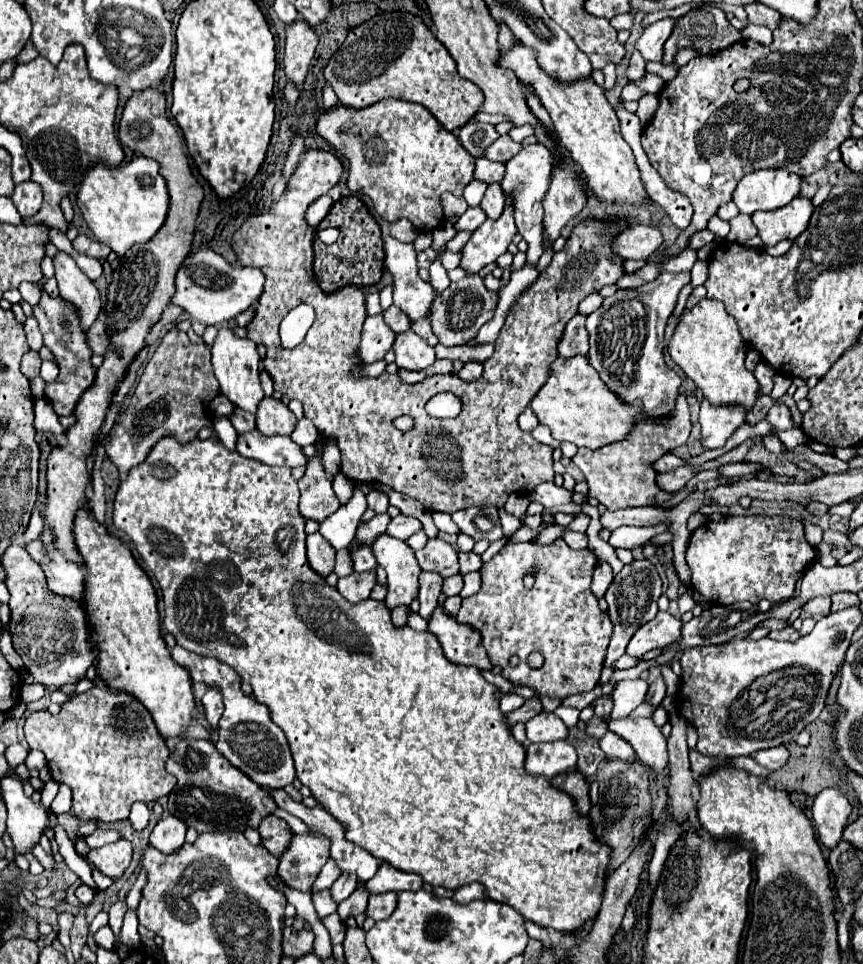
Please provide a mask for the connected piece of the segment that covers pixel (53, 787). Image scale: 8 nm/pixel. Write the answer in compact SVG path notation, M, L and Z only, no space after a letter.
M50 779L41 791L42 803L44 803L44 805L50 805L50 803L52 803L52 799L56 797L56 793L58 793L58 783L56 783L54 779Z

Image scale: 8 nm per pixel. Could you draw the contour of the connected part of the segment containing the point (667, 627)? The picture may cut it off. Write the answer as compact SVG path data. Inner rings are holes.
M658 611L652 621L642 625L642 629L638 629L638 633L634 633L634 637L628 643L626 653L632 657L642 657L644 653L648 653L652 649L666 647L666 645L678 641L680 627L682 627L680 619L676 619L668 611Z

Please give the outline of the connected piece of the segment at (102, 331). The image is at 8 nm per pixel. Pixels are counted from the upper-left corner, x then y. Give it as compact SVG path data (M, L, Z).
M94 321L94 325L86 331L86 343L90 345L90 349L96 355L104 355L106 347L108 347L108 335L106 335L106 327L102 321Z

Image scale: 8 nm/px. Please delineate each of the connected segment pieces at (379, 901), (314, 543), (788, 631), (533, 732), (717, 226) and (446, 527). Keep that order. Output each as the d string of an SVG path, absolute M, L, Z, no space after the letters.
M380 893L380 895L370 895L368 899L368 917L372 917L374 921L382 921L386 917L392 915L392 911L396 909L396 901L398 895L396 893Z
M312 533L312 535L308 535L306 549L308 549L310 567L318 575L326 577L334 569L334 555L336 555L334 547L320 533Z
M786 627L786 629L782 629L782 631L770 631L768 637L770 637L770 639L782 639L782 641L796 641L800 635L798 635L796 629Z
M540 713L526 723L526 735L530 743L560 741L568 737L568 727L554 713Z
M715 215L708 221L707 229L712 231L717 237L726 239L730 231L730 225L729 222L720 219Z
M432 512L433 521L442 533L458 533L458 527L454 525L451 516L448 513Z

